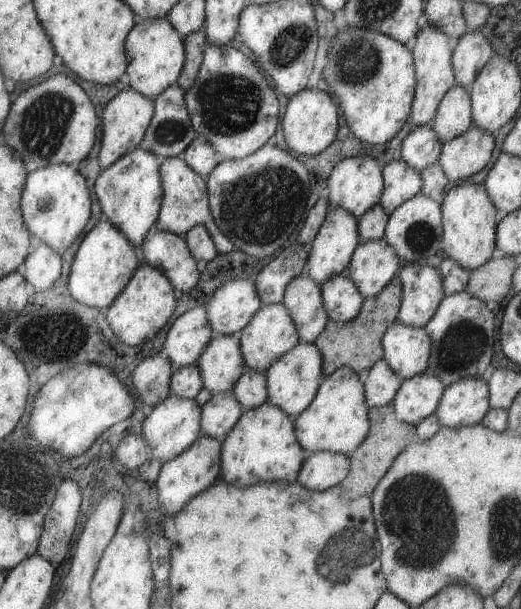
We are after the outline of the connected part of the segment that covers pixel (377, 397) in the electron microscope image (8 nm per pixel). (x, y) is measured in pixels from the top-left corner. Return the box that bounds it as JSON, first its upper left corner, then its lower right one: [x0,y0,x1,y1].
[363,359,402,408]

